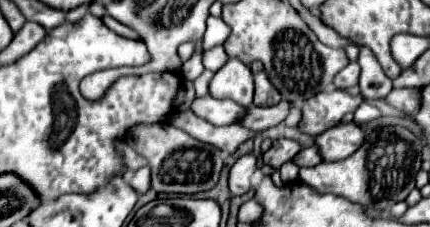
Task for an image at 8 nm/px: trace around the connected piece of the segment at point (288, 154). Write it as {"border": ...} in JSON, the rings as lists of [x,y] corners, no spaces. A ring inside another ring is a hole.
{"border":[[[277,139],[273,141],[271,149],[267,153],[263,153],[263,161],[267,165],[271,165],[273,169],[279,169],[283,163],[291,161],[297,153],[301,151],[301,145],[293,139]]]}

